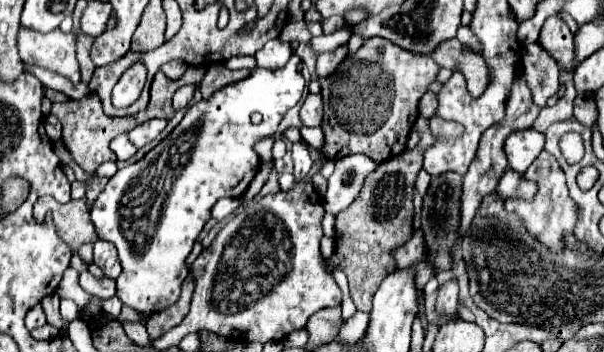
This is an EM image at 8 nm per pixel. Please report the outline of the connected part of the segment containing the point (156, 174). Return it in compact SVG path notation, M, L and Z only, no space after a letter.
M294 55L282 69L272 71L258 67L248 79L216 91L208 101L194 103L180 125L160 145L146 153L146 157L138 163L120 169L96 197L90 211L92 223L100 239L114 243L122 261L122 273L116 279L116 297L142 315L140 323L146 323L154 313L168 309L178 301L180 285L188 277L188 267L184 261L192 251L192 245L200 235L204 223L210 219L212 205L222 197L242 197L254 179L258 171L258 155L254 151L254 145L264 137L274 135L284 113L302 97L304 77L296 71L298 63L300 57Z

